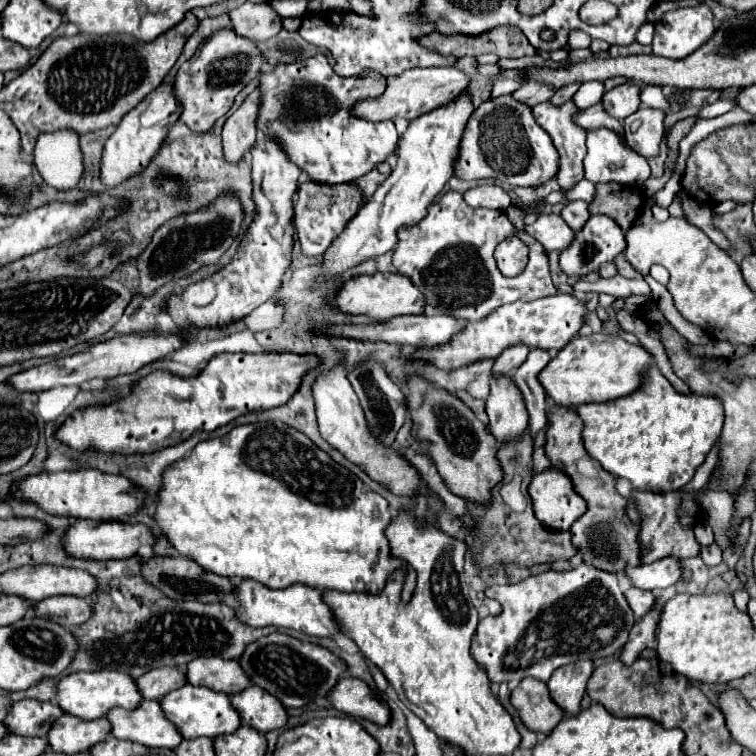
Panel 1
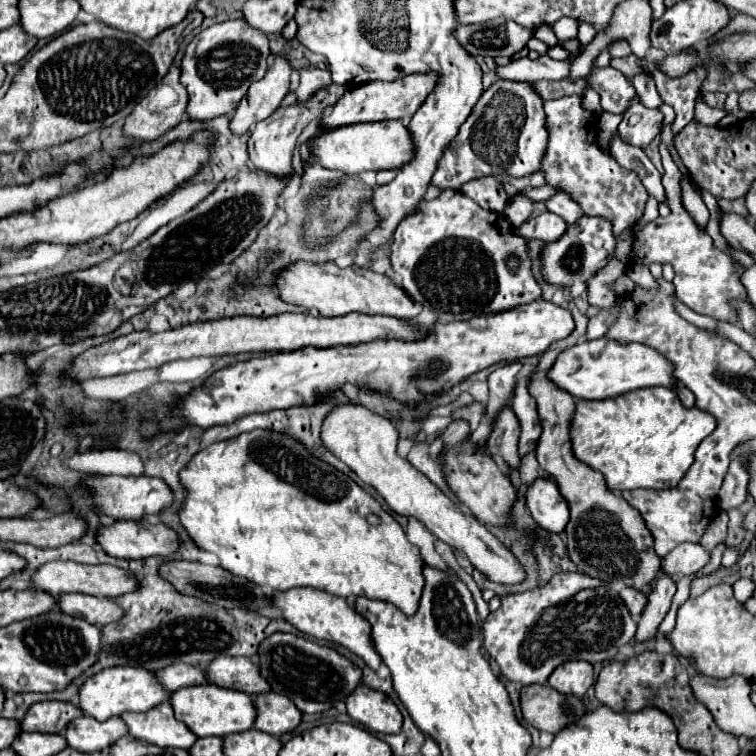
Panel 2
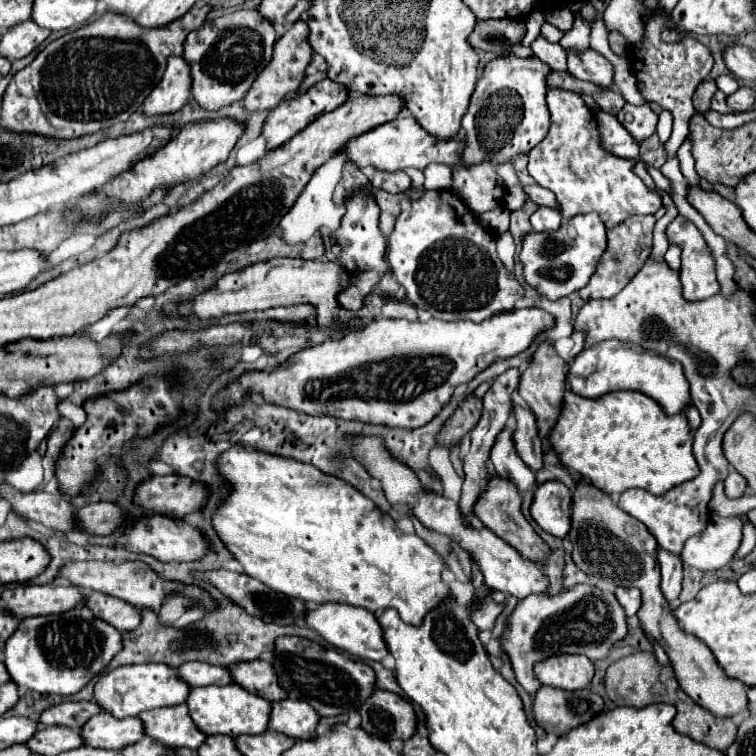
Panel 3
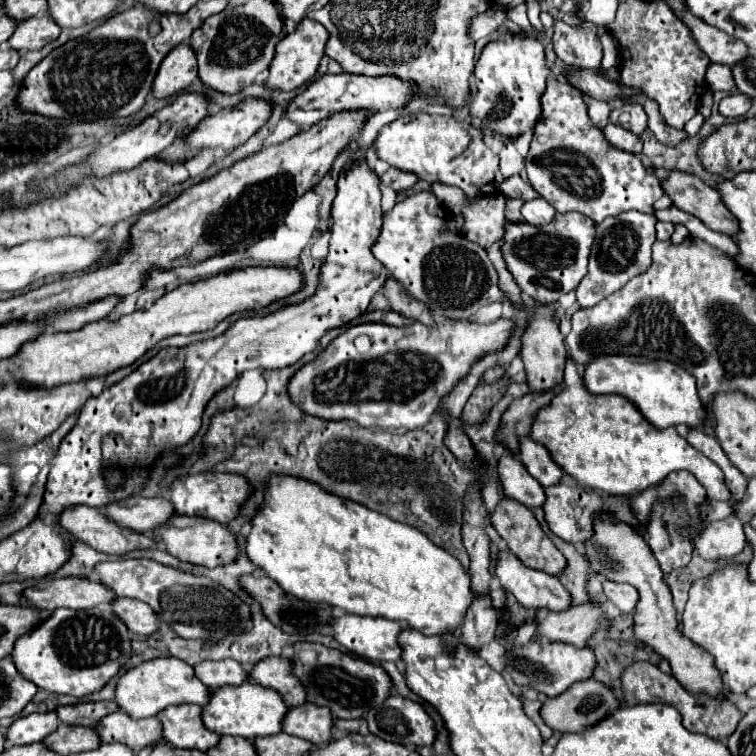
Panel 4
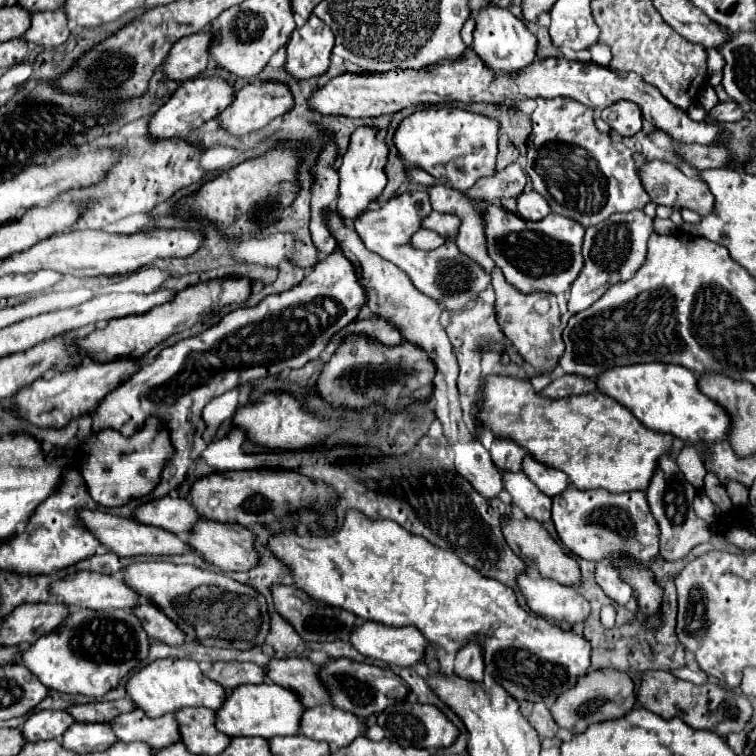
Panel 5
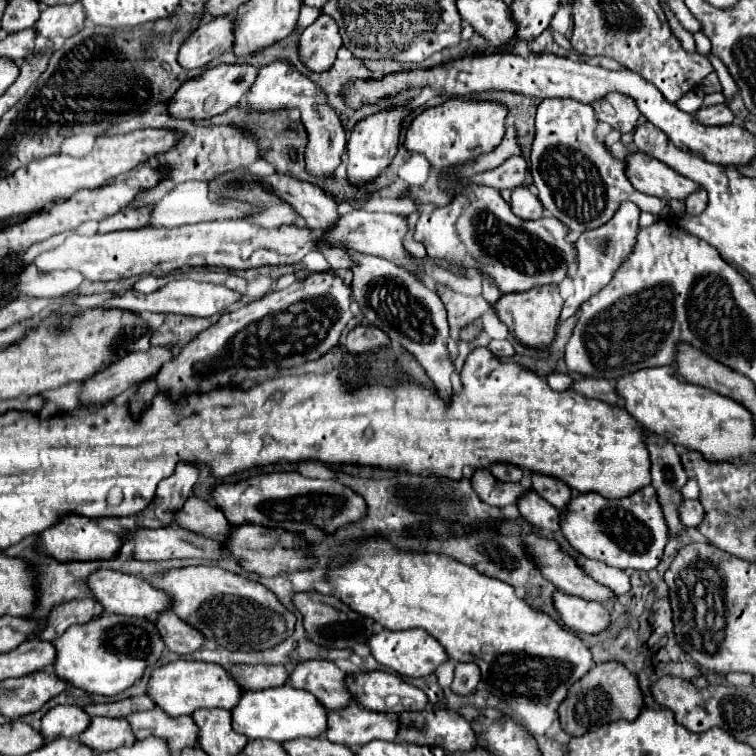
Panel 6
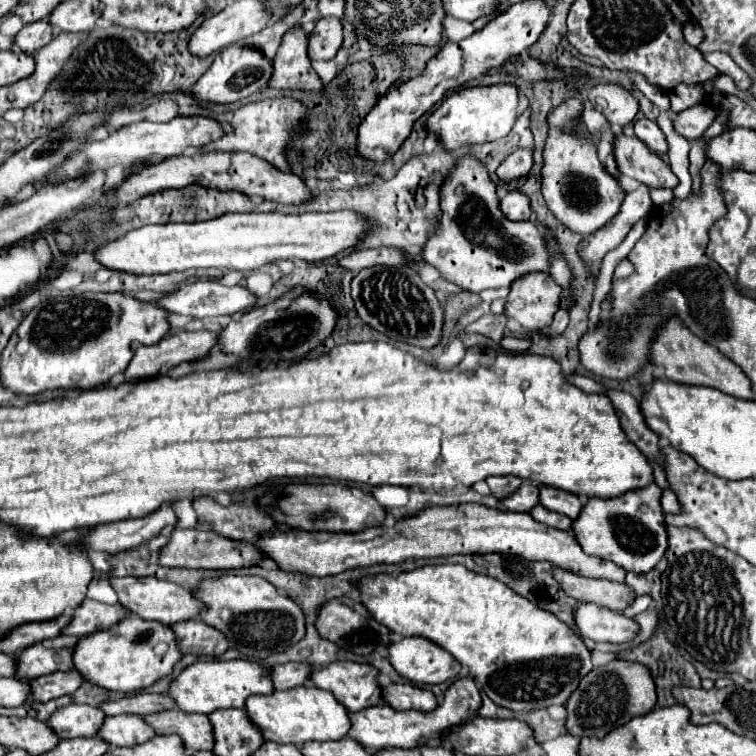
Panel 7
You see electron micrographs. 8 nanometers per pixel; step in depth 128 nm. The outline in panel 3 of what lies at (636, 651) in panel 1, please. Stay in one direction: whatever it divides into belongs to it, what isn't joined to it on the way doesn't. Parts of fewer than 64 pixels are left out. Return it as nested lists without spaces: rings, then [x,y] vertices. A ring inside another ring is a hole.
[[[658,548],[658,564],[662,570],[662,590],[666,600],[674,602],[680,594],[680,580],[682,580],[682,558],[678,554],[666,552],[664,548]]]

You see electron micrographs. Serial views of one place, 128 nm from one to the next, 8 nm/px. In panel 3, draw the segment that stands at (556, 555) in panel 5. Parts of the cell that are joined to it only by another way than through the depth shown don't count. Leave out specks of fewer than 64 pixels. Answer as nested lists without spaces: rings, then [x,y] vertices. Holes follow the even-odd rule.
[[[494,474],[494,478],[488,482],[488,488],[480,494],[480,500],[476,502],[476,518],[486,528],[490,528],[498,538],[516,548],[522,558],[528,558],[532,562],[542,562],[550,556],[548,544],[544,544],[544,540],[536,534],[536,530],[522,514],[522,496],[516,492],[516,486],[510,484],[508,480]]]

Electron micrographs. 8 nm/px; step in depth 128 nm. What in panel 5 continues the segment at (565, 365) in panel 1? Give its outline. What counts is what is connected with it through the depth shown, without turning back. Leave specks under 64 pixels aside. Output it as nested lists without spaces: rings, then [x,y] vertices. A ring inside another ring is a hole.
[[[652,362],[612,368],[604,372],[604,376],[598,376],[598,388],[626,406],[646,428],[672,434],[688,444],[722,442],[728,438],[732,428],[730,414],[696,388],[692,370],[678,364]]]

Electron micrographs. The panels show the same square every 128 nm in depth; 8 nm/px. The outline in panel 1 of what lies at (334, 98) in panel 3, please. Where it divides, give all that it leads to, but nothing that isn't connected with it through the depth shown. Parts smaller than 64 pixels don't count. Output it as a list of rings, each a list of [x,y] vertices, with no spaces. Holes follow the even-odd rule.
[[[264,138],[250,148],[252,156],[252,182],[256,200],[256,218],[248,228],[248,234],[234,256],[234,260],[220,272],[202,280],[200,284],[190,284],[182,294],[172,294],[168,298],[168,312],[174,322],[184,328],[186,318],[200,326],[220,326],[230,320],[250,314],[254,308],[264,304],[278,290],[286,268],[290,266],[292,252],[292,196],[298,190],[300,168],[290,162],[288,154],[276,144],[274,138]]]

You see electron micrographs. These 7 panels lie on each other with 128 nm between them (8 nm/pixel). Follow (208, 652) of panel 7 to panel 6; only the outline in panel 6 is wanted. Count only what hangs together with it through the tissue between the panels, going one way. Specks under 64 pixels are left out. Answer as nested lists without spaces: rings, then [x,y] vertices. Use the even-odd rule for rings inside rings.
[[[172,610],[160,614],[156,626],[158,626],[158,632],[170,652],[192,654],[204,642],[204,636],[196,628],[192,628],[184,620],[180,620]]]

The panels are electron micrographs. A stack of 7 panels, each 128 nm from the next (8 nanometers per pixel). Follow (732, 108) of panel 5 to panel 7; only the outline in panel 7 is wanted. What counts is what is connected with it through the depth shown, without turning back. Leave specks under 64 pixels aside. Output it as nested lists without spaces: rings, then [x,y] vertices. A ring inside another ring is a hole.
[[[696,104],[692,108],[686,108],[674,118],[674,130],[686,140],[696,140],[714,122],[714,118],[716,118],[714,108],[706,104]]]

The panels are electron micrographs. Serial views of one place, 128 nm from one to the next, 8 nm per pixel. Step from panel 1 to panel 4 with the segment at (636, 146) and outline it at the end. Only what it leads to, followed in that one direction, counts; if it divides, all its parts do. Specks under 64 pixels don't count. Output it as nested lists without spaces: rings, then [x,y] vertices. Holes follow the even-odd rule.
[[[622,104],[610,112],[610,122],[630,130],[634,134],[642,134],[646,126],[646,112],[640,104]]]

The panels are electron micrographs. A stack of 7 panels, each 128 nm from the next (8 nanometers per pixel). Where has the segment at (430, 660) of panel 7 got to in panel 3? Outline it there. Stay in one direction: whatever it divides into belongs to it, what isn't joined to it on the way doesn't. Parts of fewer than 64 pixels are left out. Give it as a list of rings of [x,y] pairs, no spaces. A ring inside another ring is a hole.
[[[318,604],[308,610],[306,620],[314,630],[322,634],[326,642],[340,650],[346,650],[352,656],[360,656],[362,660],[382,660],[388,656],[384,632],[382,626],[378,624],[378,618],[364,608],[354,608],[348,604]]]

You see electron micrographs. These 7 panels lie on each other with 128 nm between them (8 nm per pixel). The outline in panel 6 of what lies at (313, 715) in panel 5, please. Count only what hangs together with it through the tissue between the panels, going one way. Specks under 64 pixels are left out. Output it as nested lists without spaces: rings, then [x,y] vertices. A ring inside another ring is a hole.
[[[356,704],[328,714],[328,740],[344,744],[352,750],[372,740],[396,740],[400,732],[400,718],[396,714],[374,712]]]

